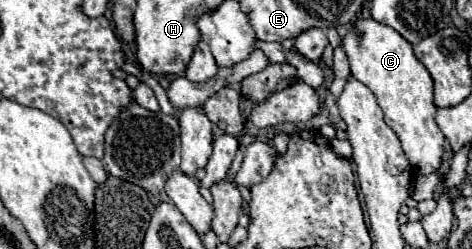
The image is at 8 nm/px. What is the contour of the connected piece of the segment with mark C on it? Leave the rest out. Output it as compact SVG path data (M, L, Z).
M359 16L343 38L343 50L349 58L351 74L375 94L377 104L385 114L385 124L399 136L417 174L439 170L445 136L435 124L437 106L433 104L433 80L427 68L415 58L411 44L391 26Z

